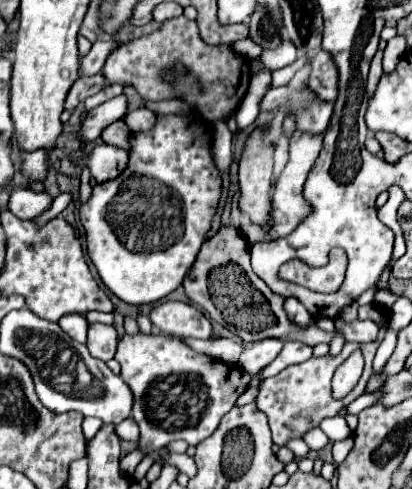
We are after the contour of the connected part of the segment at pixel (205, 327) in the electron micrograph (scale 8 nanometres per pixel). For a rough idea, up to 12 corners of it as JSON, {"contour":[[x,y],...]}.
{"contour":[[166,301],[150,321],[174,337],[208,339],[210,321],[192,305]]}

